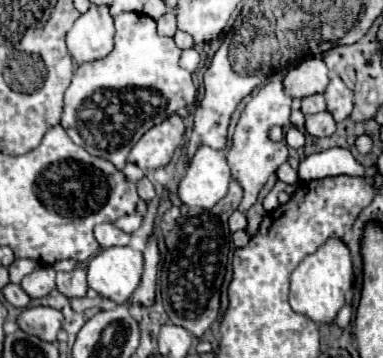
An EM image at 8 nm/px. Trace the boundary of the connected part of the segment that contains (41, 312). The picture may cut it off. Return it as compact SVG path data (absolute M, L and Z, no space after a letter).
M47 306L25 308L17 324L27 334L33 334L45 342L57 342L57 334L63 328L63 314Z

